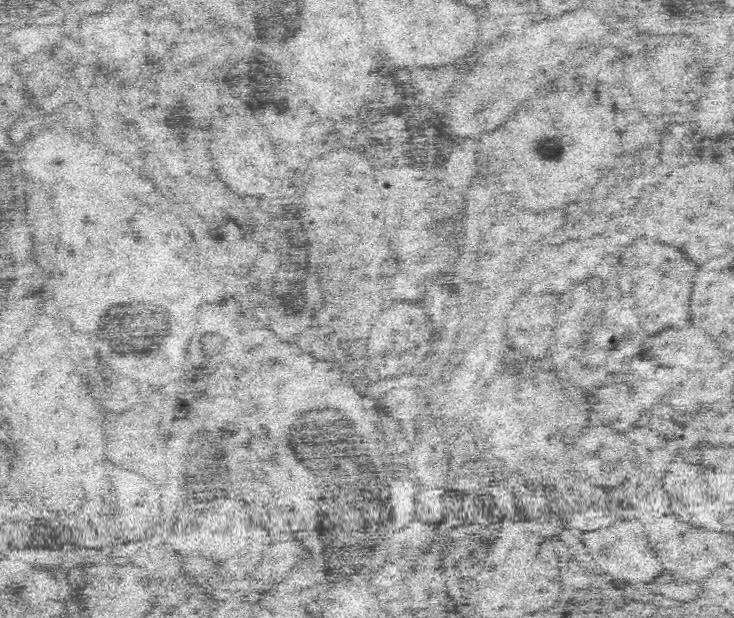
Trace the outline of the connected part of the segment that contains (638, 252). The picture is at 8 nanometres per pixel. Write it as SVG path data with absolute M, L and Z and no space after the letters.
M638 238L638 242L630 246L630 250L626 247L625 256L628 266L622 278L624 282L622 294L626 298L624 304L636 312L644 330L648 334L658 334L658 332L692 326L690 300L692 300L692 284L698 274L698 266L680 248L666 246L648 238Z

